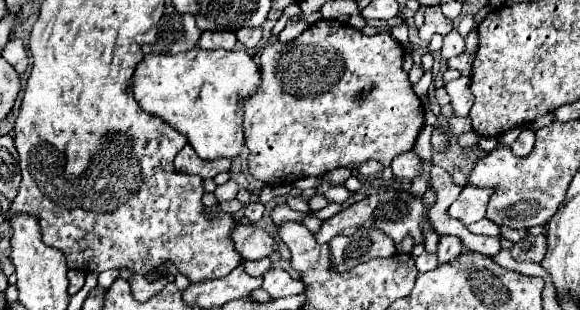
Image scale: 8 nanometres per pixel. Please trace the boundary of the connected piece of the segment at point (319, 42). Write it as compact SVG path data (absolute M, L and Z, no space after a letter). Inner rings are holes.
M318 20L296 40L266 46L260 56L262 82L244 104L248 172L268 186L282 186L304 176L324 176L334 168L352 170L372 158L390 166L396 156L410 152L424 126L424 108L402 70L402 58L404 48L388 32L366 36L340 20ZM368 84L374 88L364 96Z

